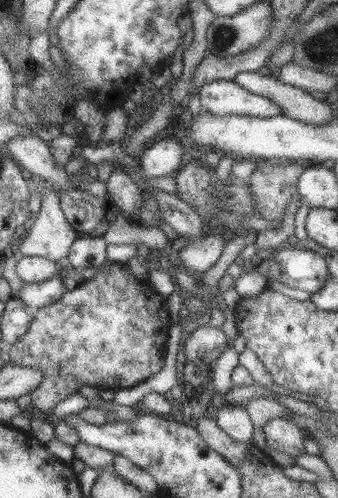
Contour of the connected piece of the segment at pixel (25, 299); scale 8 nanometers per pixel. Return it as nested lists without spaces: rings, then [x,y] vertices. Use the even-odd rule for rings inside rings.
[[[58,271],[48,280],[38,284],[23,284],[18,292],[17,297],[27,307],[37,308],[45,307],[46,305],[58,300],[66,292],[63,284],[64,278],[58,277]]]

